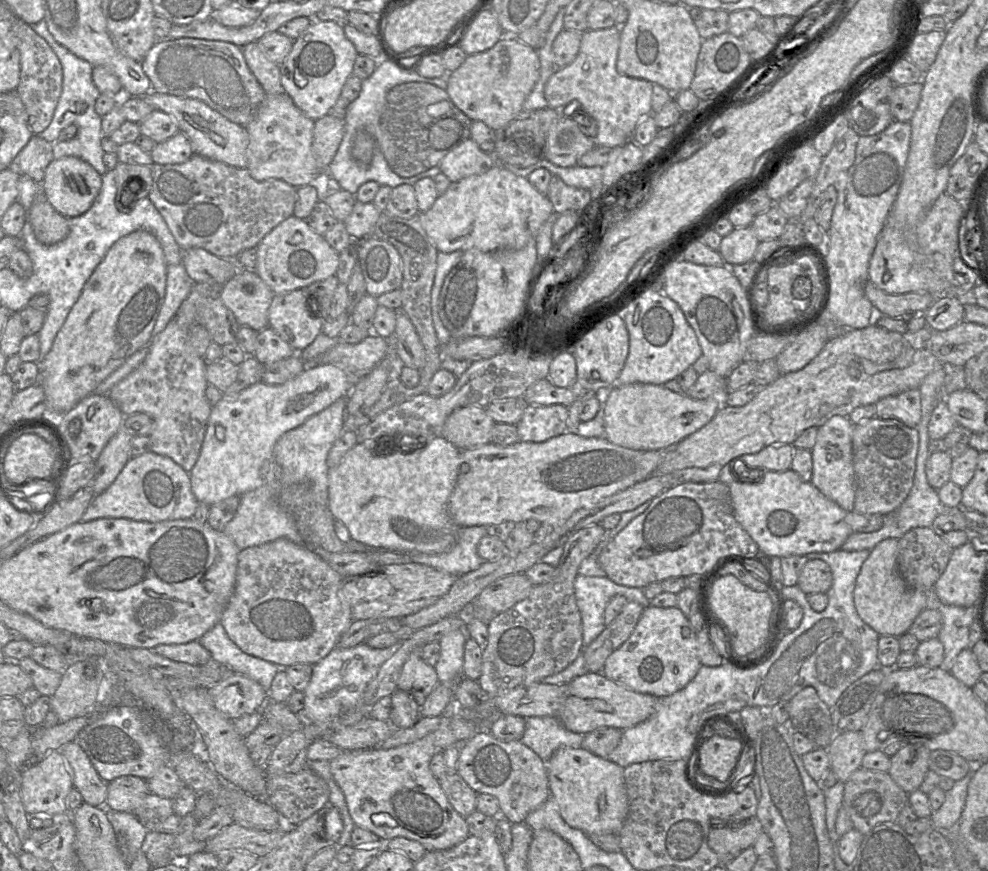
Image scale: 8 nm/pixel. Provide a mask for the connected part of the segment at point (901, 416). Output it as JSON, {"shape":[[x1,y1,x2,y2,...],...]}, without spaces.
{"shape":[[910,389,897,395,887,396,875,404,876,417,896,419,915,428,921,419,921,396,919,389]]}

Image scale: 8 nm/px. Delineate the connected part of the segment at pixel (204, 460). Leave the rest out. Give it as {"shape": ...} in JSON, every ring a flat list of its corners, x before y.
{"shape":[[312,364,308,365,305,370,293,379,286,381,280,385,268,385,263,381,257,382,243,389,236,397,224,397,211,408,211,413,208,419,206,432,199,457,193,466,190,474,191,489,199,503,212,505,231,496,241,496,242,494,254,490,267,482,276,481,279,477,279,466,276,463,273,455,273,448,277,440,287,431,294,429,303,424,308,418,324,410,336,400,342,397,347,397,351,393,355,383,359,378,352,377,345,369,334,364]]}

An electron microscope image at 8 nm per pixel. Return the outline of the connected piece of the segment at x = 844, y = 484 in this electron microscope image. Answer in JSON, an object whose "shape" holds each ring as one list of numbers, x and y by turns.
{"shape":[[833,416,818,427,812,454,811,483,828,499,837,503,846,512,852,512,855,501,855,476,852,454,854,424,844,416]]}

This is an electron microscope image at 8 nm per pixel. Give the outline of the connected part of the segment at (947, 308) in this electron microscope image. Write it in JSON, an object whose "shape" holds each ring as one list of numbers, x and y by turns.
{"shape":[[954,297,935,298,924,313,926,325,932,331,945,331,965,321,964,300]]}

